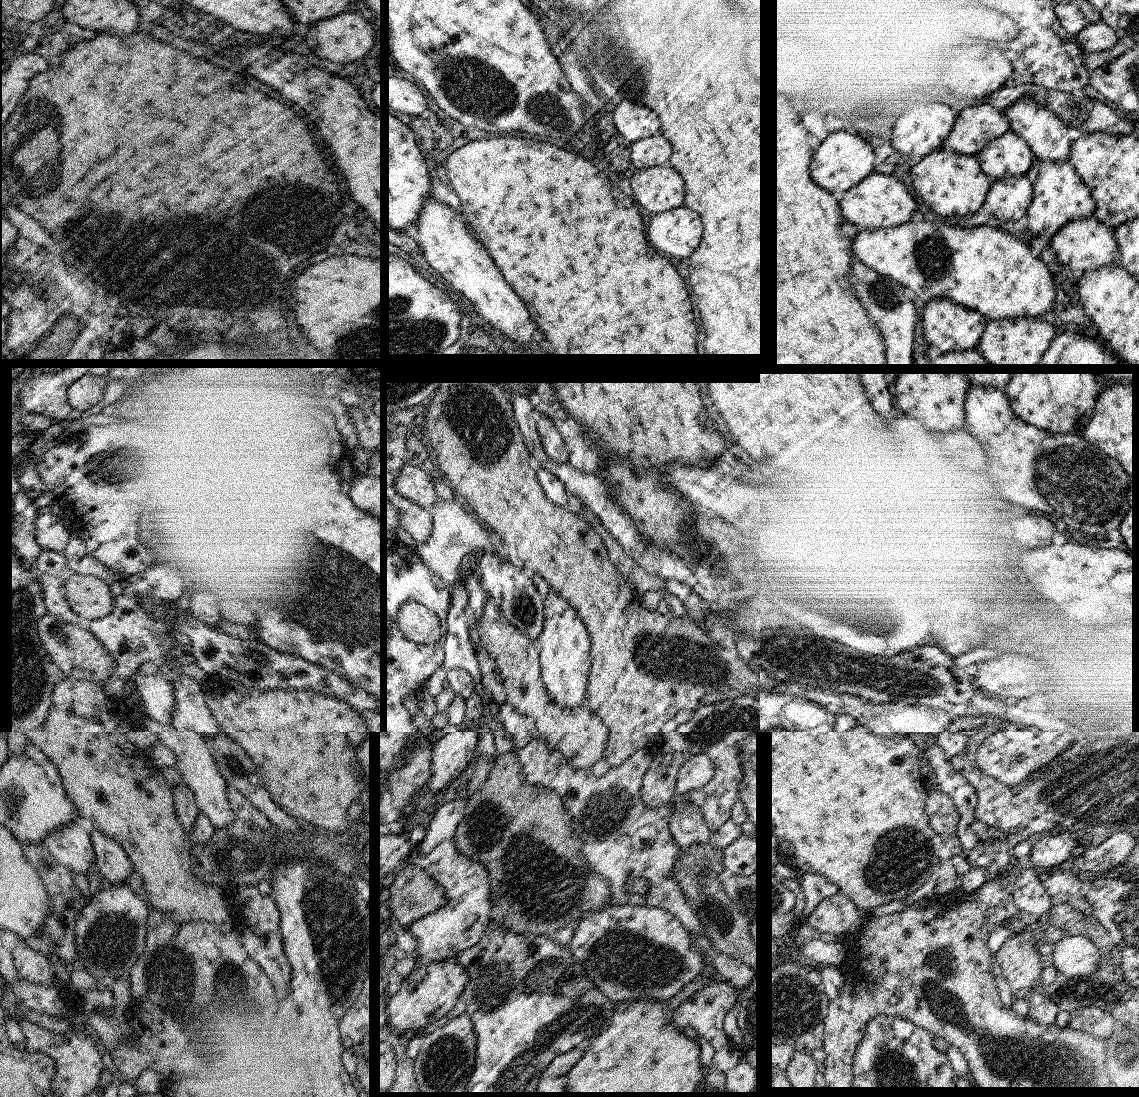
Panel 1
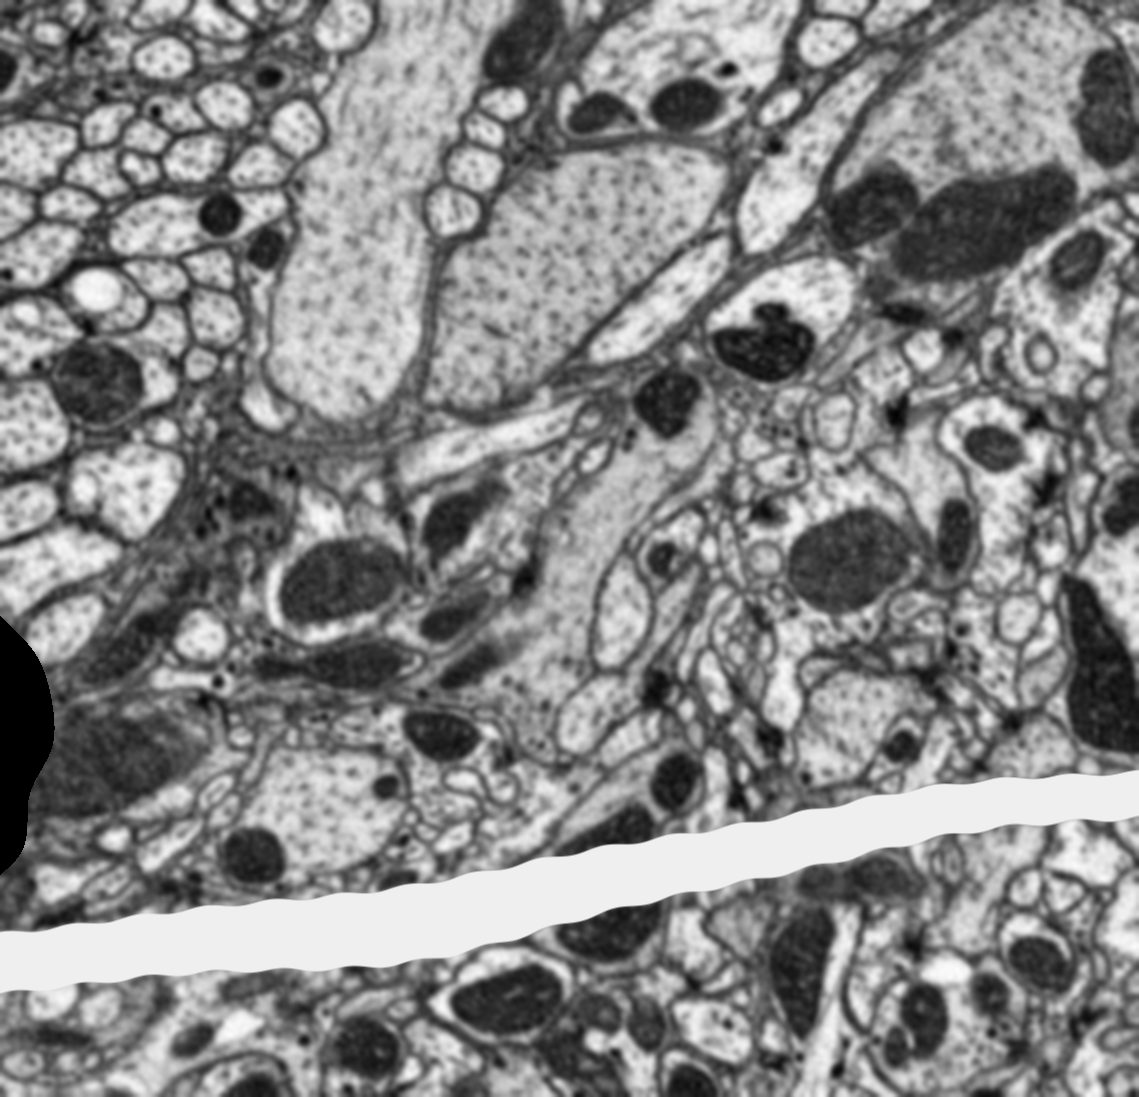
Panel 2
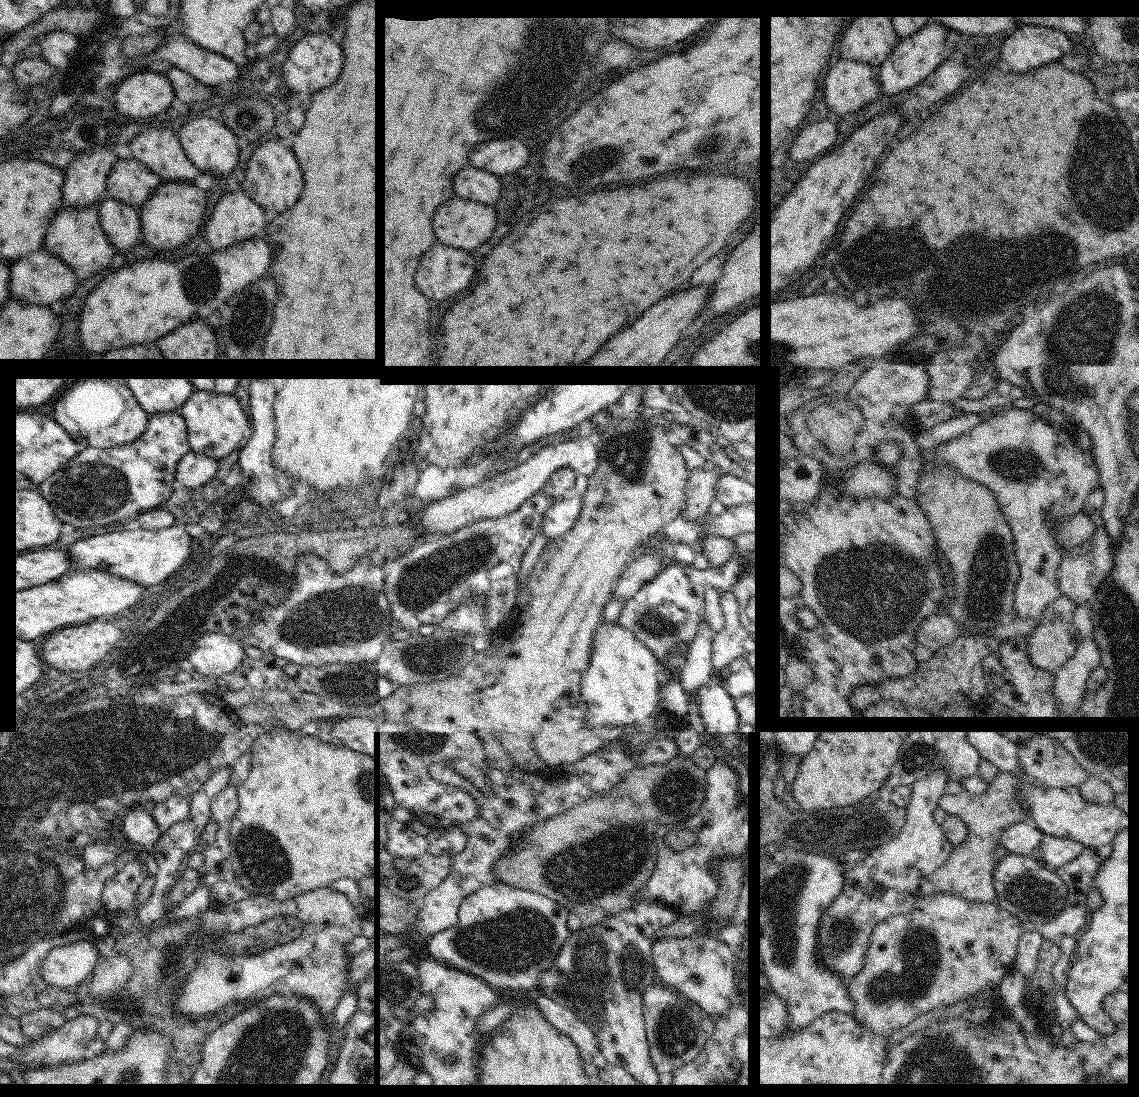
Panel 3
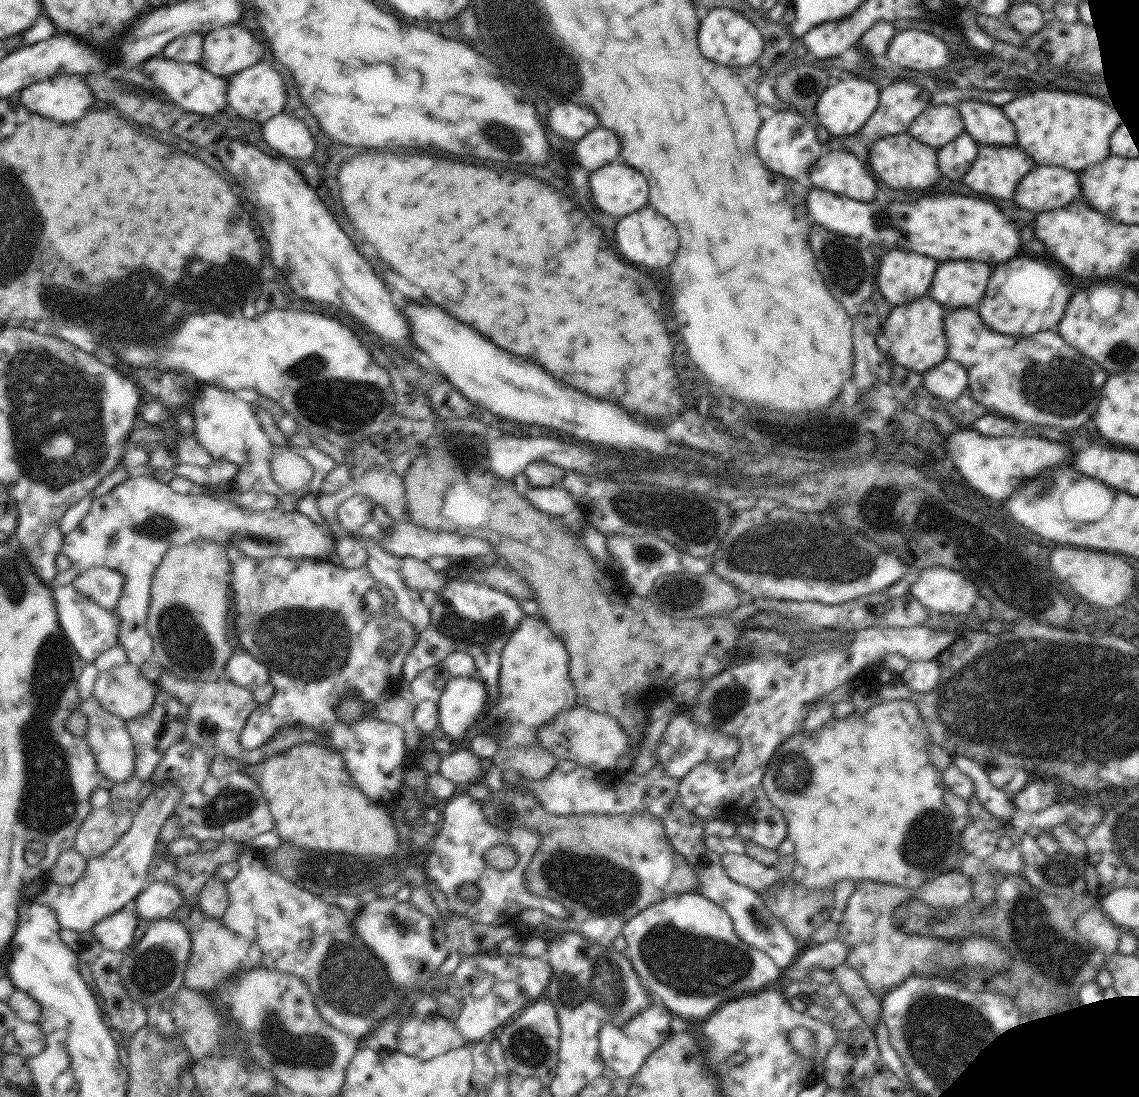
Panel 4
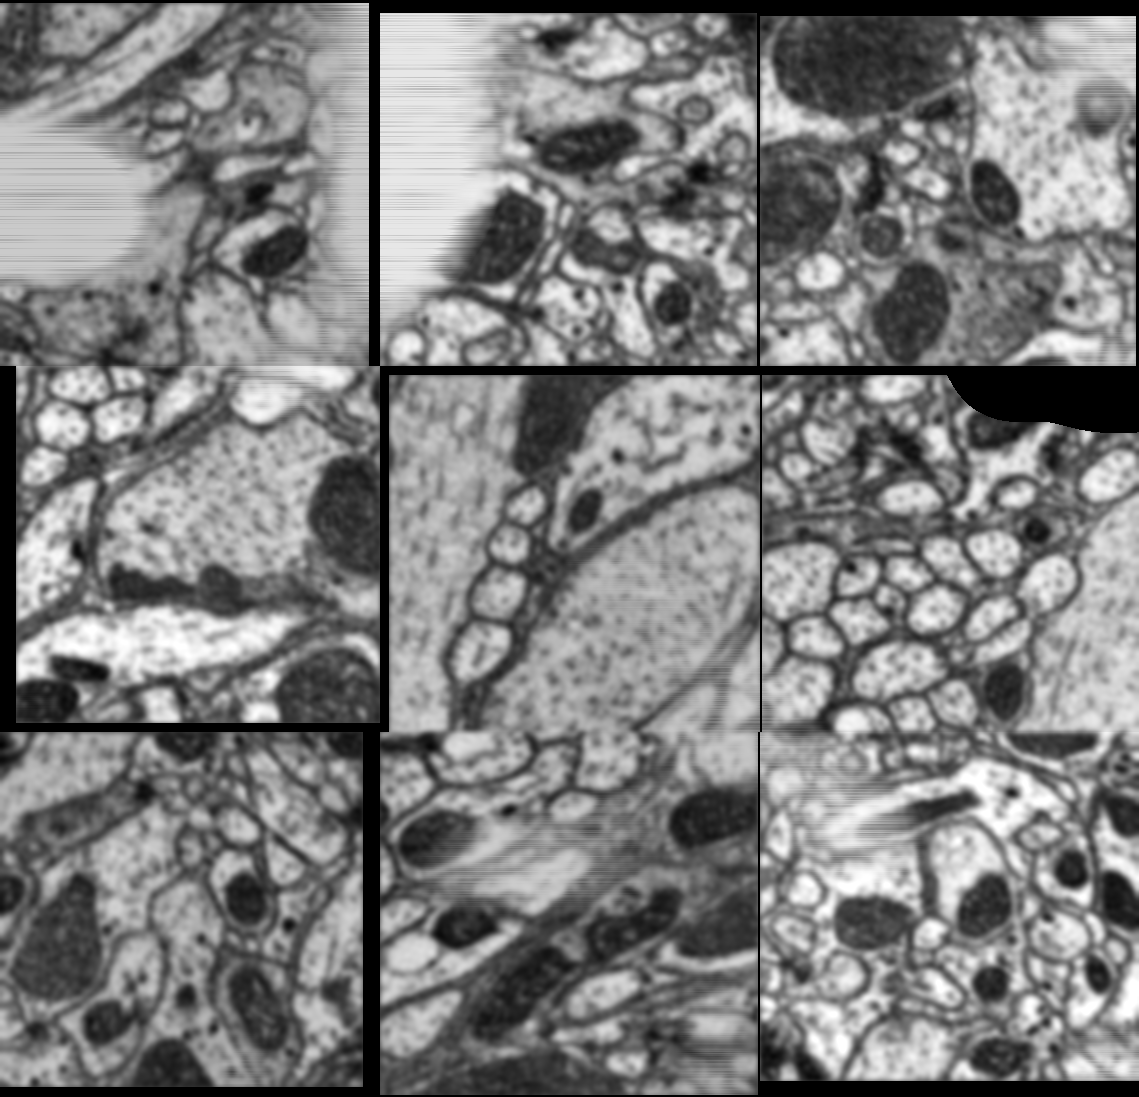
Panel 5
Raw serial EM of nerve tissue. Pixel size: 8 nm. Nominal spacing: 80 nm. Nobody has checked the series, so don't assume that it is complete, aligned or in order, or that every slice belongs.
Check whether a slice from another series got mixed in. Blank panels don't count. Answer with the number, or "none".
none

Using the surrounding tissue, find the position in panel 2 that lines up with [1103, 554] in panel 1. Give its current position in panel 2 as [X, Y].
[99, 454]

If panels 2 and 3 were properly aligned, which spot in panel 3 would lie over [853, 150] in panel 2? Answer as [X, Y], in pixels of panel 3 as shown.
[868, 195]

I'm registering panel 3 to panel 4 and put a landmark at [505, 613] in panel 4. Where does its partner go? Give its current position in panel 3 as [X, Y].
[636, 621]

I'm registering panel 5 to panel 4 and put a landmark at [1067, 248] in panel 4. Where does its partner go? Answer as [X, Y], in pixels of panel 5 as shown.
[817, 693]

